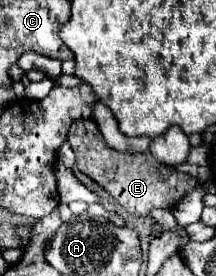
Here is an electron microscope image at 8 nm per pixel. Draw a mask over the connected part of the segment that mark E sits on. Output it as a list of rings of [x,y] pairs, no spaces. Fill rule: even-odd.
[[[92,118],[76,120],[68,132],[68,142],[72,144],[72,150],[76,154],[76,164],[80,172],[98,182],[132,216],[148,216],[152,208],[172,206],[178,196],[192,192],[198,184],[194,176],[176,172],[174,168],[160,164],[150,152],[130,154],[110,148]]]

